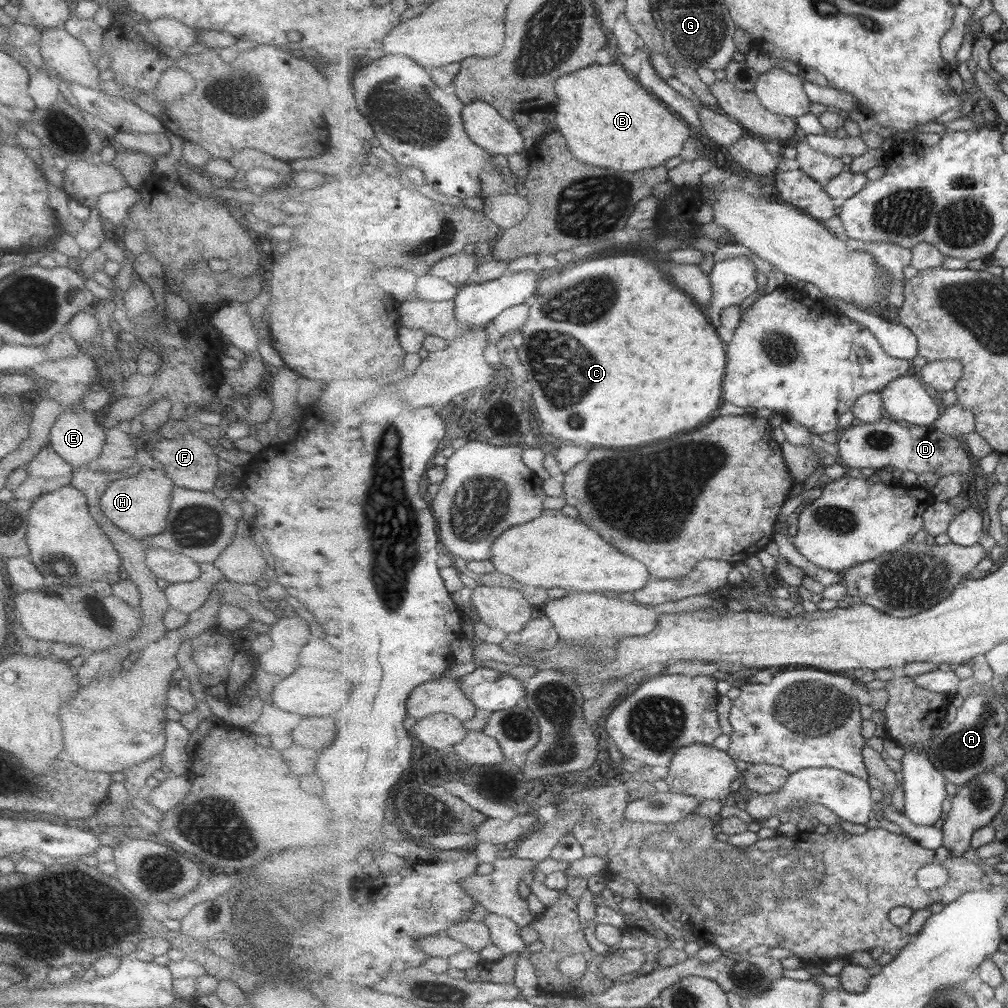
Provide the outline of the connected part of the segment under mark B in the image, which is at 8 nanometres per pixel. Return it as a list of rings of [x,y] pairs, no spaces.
[[[617,62],[607,66],[593,64],[579,72],[559,78],[556,83],[559,104],[555,107],[553,127],[565,136],[573,154],[589,164],[635,172],[661,166],[675,156],[681,156],[685,142],[691,138],[687,122],[639,84],[637,77],[630,74]]]

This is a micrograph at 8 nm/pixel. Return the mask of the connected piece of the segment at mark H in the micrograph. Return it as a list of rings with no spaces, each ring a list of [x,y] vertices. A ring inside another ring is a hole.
[[[146,449],[136,450],[135,459],[141,471],[132,477],[111,481],[99,497],[99,506],[103,516],[119,530],[142,540],[143,537],[159,534],[163,530],[174,484],[164,475],[162,466],[151,458]]]

